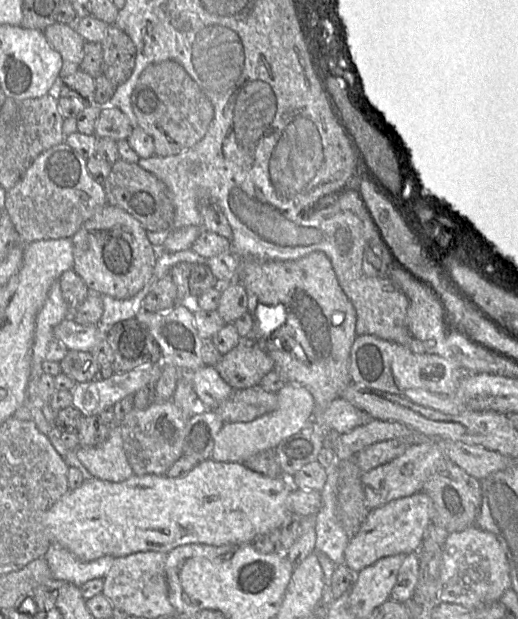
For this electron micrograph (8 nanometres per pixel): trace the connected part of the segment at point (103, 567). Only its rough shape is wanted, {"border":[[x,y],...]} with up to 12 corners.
{"border":[[56,543],[44,558],[54,579],[104,579],[115,559],[84,562]]}

